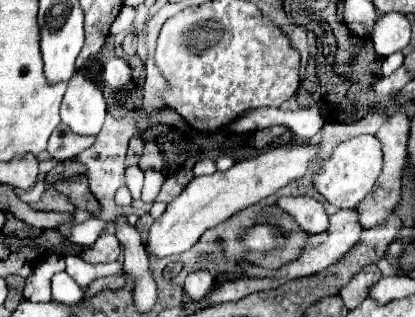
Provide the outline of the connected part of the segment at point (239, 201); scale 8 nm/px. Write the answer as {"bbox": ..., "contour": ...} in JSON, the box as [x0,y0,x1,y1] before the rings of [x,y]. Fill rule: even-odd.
{"bbox":[144,144,320,258],"contour":[[[282,144],[270,150],[264,150],[254,158],[236,162],[226,172],[192,178],[190,184],[182,190],[182,194],[176,200],[172,200],[166,212],[150,226],[148,238],[144,242],[146,252],[156,258],[168,258],[190,250],[204,234],[204,230],[224,222],[226,218],[240,212],[242,208],[256,204],[258,200],[274,194],[286,184],[300,180],[310,170],[312,160],[318,158],[318,152],[320,152],[318,144],[300,144],[300,146]]]}

